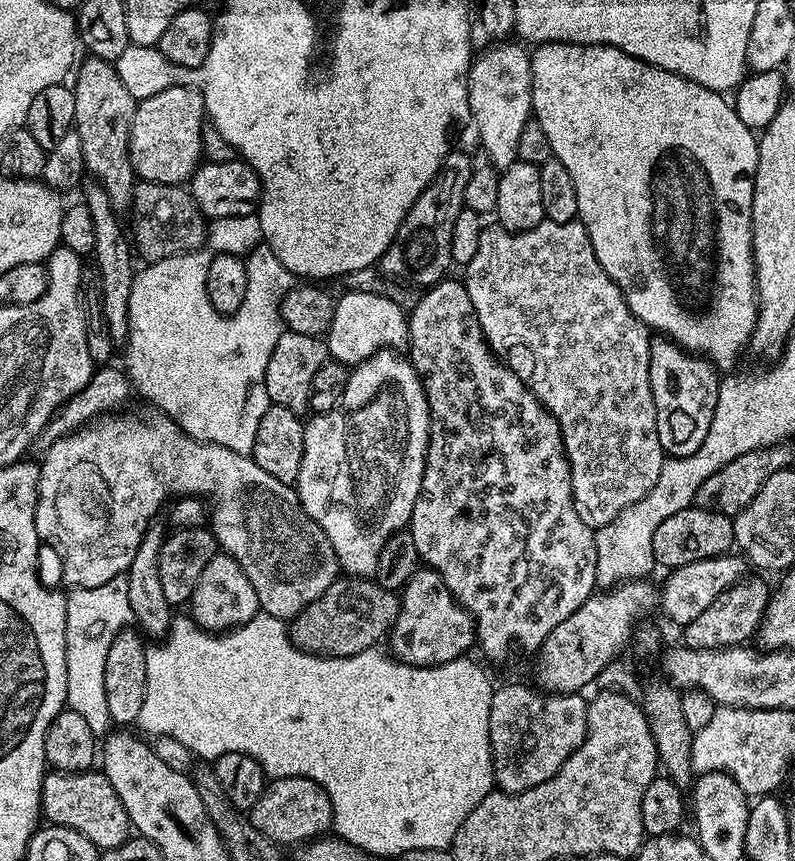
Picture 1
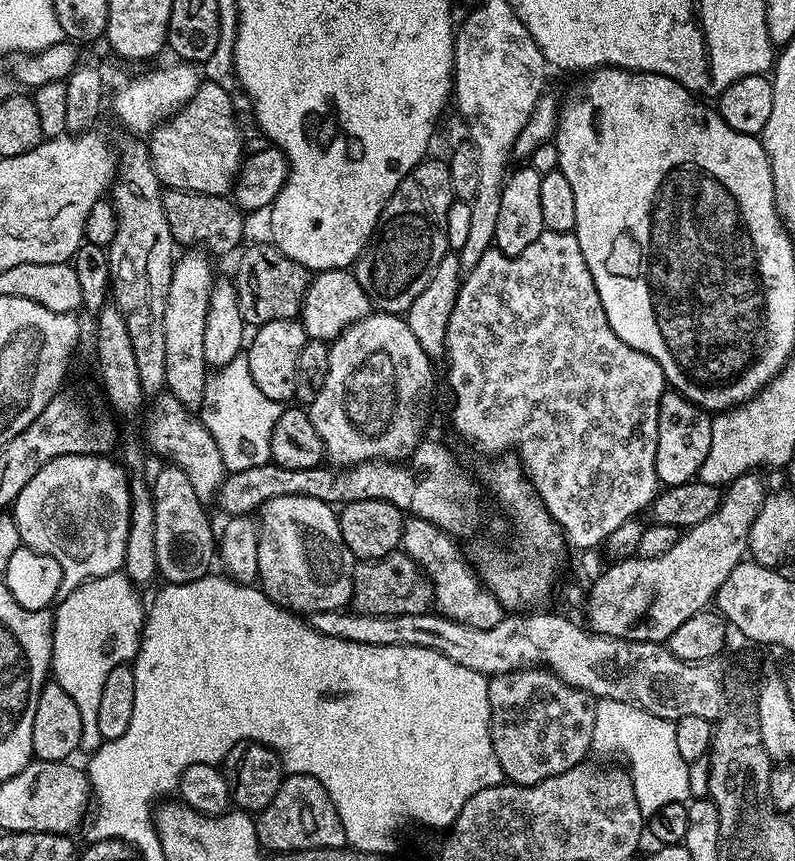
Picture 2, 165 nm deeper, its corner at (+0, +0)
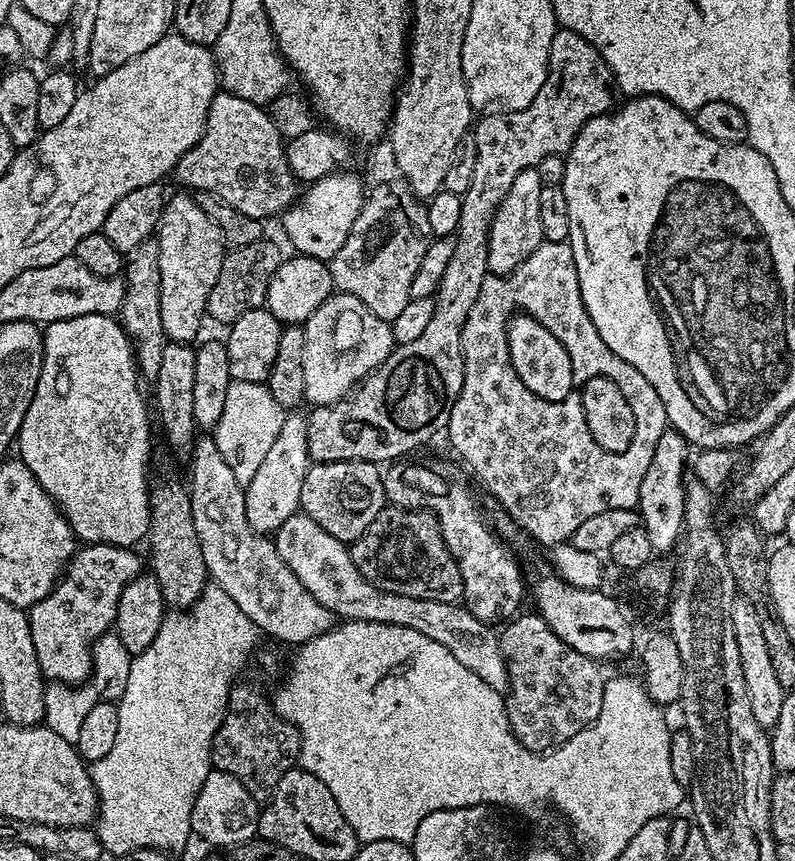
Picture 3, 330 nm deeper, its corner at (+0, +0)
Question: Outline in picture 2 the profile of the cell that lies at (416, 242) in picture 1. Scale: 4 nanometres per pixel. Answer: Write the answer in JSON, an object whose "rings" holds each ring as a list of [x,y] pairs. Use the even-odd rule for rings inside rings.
{"rings":[[[432,159],[421,160],[418,166],[414,166],[414,170],[410,170],[410,174],[406,174],[406,178],[402,178],[390,202],[386,202],[376,223],[376,229],[372,231],[372,237],[368,239],[368,244],[364,247],[364,253],[357,258],[354,265],[362,290],[366,290],[366,294],[379,311],[393,314],[407,313],[414,298],[418,298],[418,294],[422,294],[422,290],[426,290],[426,286],[430,286],[430,282],[437,279],[436,271],[439,270],[444,255],[449,255],[446,214],[450,214],[450,206],[454,199],[450,186],[450,170],[443,159]]]}

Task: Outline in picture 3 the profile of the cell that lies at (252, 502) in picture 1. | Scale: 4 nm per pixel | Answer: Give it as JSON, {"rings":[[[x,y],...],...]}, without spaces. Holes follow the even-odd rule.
{"rings":[[[299,512],[291,516],[274,534],[276,552],[294,572],[295,576],[322,606],[338,618],[406,626],[425,634],[439,645],[445,646],[466,670],[478,674],[486,686],[504,694],[508,691],[508,664],[504,661],[500,639],[491,625],[470,614],[461,603],[437,602],[433,599],[411,598],[374,587],[354,565],[351,549],[345,541],[327,534],[322,526]]]}

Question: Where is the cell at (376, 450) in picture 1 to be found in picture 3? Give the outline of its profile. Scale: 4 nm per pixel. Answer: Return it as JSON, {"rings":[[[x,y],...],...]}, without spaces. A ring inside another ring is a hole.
{"rings":[[[337,291],[329,296],[326,302],[322,302],[322,306],[314,310],[314,314],[309,320],[304,321],[302,327],[306,338],[306,358],[302,360],[306,373],[304,398],[312,406],[337,404],[345,399],[377,366],[386,362],[386,358],[394,347],[391,323],[366,310],[366,306],[358,298],[341,291]]]}

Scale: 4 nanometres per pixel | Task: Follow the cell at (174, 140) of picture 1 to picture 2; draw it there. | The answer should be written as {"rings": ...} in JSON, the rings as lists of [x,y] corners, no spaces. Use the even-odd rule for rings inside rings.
{"rings":[[[201,83],[183,108],[152,129],[147,141],[148,153],[152,156],[154,174],[158,174],[165,189],[177,188],[211,196],[231,193],[246,156],[240,124],[232,109],[232,97],[233,93],[221,86]]]}

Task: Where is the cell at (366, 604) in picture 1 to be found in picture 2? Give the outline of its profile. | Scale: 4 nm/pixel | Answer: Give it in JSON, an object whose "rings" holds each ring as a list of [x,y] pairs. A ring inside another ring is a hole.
{"rings":[[[402,550],[391,552],[380,560],[362,560],[353,570],[351,607],[362,614],[422,614],[433,607],[432,583]]]}

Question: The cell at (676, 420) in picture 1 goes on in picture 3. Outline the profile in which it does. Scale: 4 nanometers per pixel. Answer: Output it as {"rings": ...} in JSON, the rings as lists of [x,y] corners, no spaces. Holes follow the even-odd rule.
{"rings":[[[665,430],[662,438],[658,438],[658,446],[654,446],[654,458],[650,458],[650,466],[646,469],[646,474],[642,478],[642,490],[640,491],[640,503],[638,505],[638,516],[642,521],[642,526],[648,532],[650,546],[653,553],[664,554],[681,539],[684,532],[684,490],[686,487],[686,475],[684,471],[689,471],[690,456],[688,460],[690,445],[686,437],[675,430]]]}

